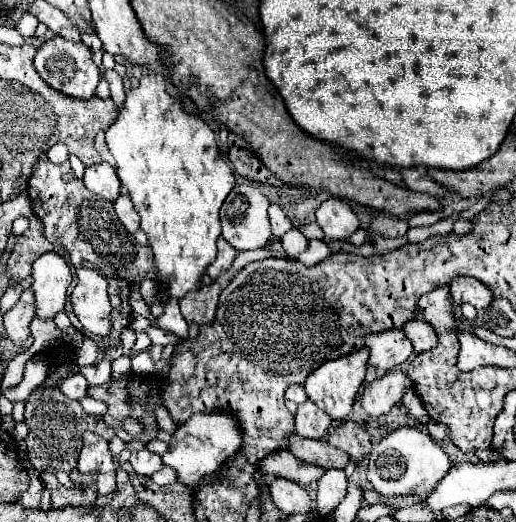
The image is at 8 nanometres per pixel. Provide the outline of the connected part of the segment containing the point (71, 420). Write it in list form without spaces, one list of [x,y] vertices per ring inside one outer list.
[[[57,387],[35,389],[25,401],[25,423],[29,427],[27,457],[37,471],[47,471],[57,477],[69,477],[77,469],[83,433],[93,431],[93,415],[87,415],[79,401],[67,399]]]

